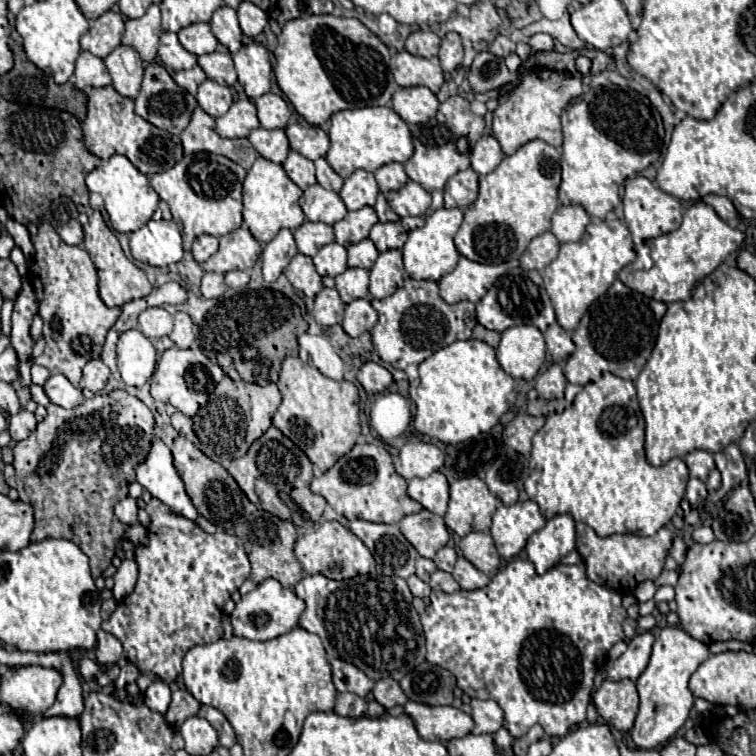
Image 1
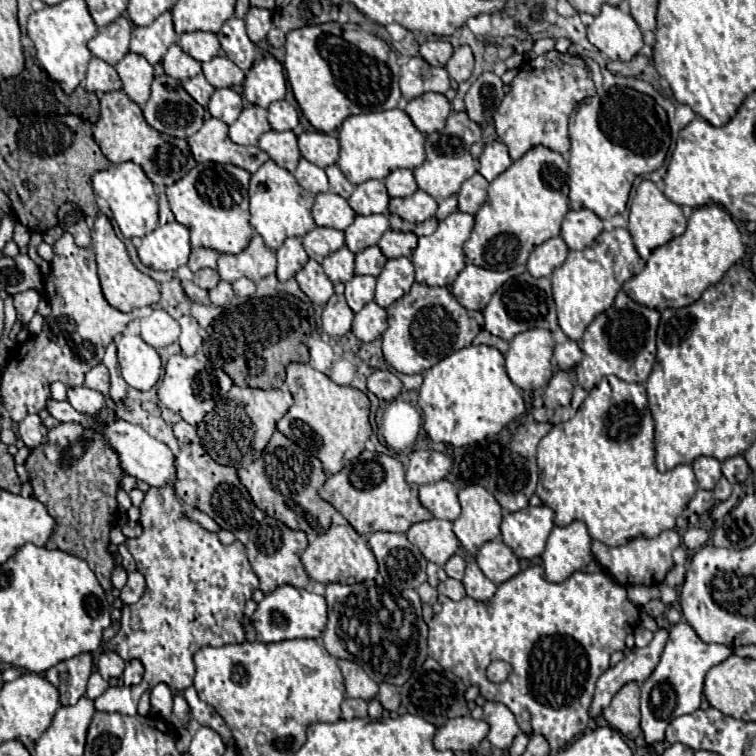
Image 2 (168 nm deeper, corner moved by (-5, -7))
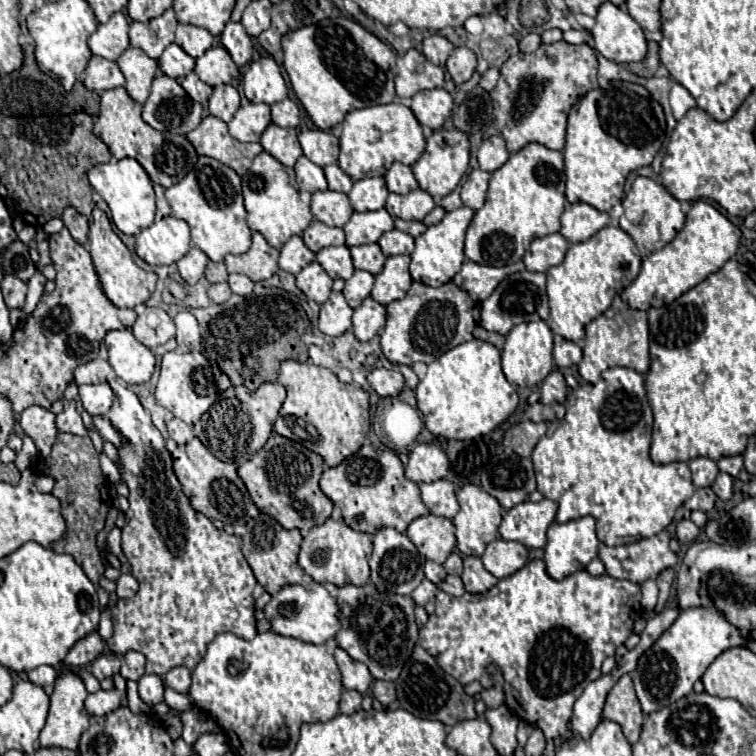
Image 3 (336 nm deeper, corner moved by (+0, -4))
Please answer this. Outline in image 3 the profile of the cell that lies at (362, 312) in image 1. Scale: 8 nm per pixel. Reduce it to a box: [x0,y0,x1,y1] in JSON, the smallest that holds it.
[352,297,386,341]

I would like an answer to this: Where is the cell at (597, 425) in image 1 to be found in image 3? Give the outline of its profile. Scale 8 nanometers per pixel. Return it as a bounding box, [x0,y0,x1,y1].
[532,367,694,545]

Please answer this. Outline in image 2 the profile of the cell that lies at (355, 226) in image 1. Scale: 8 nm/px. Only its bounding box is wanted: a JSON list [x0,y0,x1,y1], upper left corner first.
[345,214,389,252]

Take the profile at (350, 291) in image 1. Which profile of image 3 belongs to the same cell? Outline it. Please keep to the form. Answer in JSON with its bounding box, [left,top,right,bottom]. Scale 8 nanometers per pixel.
[344,271,374,309]

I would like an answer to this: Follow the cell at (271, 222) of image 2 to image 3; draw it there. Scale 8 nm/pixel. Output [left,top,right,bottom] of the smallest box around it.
[242,151,312,249]

